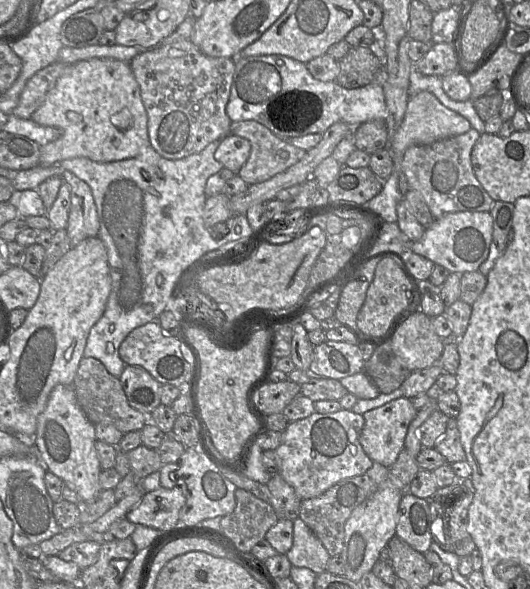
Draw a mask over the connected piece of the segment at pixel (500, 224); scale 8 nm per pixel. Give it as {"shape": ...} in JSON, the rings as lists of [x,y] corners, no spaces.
{"shape":[[[495,201],[490,210],[492,217],[492,241],[487,259],[480,265],[478,271],[487,276],[496,260],[506,251],[511,242],[511,229],[514,204]]]}

